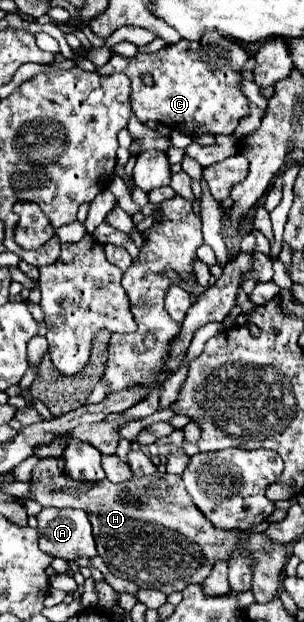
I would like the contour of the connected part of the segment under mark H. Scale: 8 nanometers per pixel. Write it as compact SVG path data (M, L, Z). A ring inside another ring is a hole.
M42 462L32 478L30 498L42 506L54 508L82 508L86 510L94 528L96 548L100 558L106 562L114 576L130 580L140 588L154 588L166 594L182 592L188 584L202 584L206 576L212 572L216 562L230 562L232 552L246 552L254 562L252 570L252 594L256 602L270 602L284 578L284 564L286 564L286 546L276 544L266 536L266 532L254 532L246 538L240 536L240 530L218 530L206 520L206 516L196 508L190 494L184 488L180 476L174 474L156 474L134 478L128 484L112 484L110 480L102 480L100 484L72 484L68 476L64 476L64 462Z

